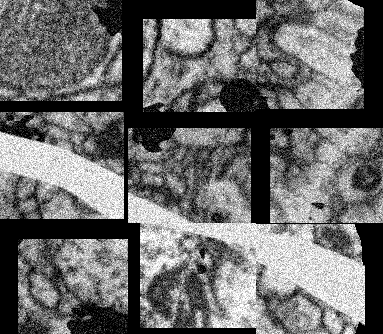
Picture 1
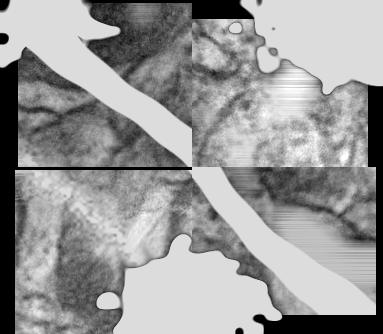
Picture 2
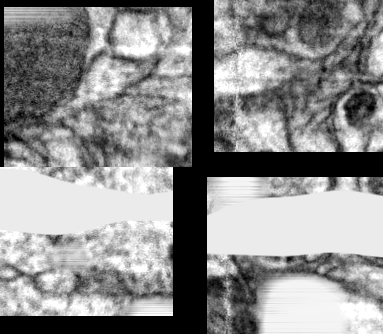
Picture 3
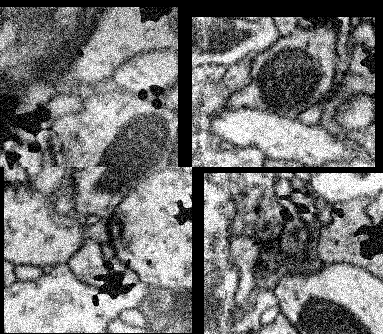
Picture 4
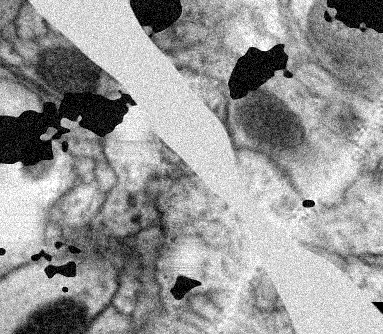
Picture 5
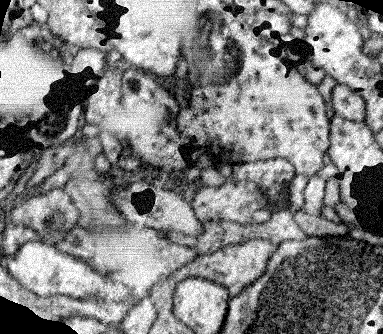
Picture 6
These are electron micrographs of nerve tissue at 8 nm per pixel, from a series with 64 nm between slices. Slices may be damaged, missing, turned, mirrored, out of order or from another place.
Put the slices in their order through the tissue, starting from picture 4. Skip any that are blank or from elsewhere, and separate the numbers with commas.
4, 5, 2, 3, 6, 1

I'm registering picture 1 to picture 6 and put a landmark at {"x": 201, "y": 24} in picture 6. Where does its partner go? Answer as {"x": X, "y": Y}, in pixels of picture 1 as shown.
{"x": 200, "y": 321}

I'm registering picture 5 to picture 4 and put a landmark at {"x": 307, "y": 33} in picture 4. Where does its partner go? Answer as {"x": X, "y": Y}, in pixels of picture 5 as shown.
{"x": 36, "y": 33}

